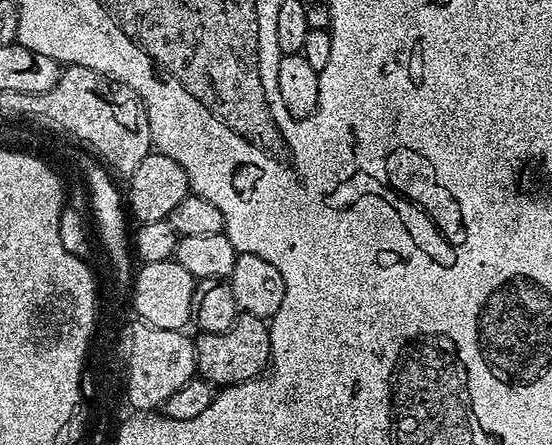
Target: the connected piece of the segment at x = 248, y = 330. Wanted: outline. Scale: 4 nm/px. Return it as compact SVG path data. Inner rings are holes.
M240 314L229 332L200 332L194 340L199 379L208 380L213 386L241 384L256 379L269 367L272 358L268 329L269 325L258 317Z

